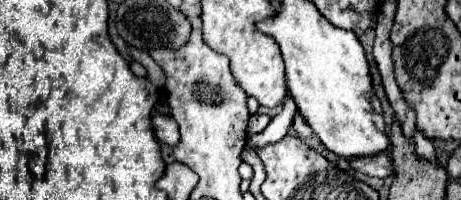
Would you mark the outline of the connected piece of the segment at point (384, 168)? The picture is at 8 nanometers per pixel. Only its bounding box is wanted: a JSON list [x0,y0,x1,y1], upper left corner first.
[350,154,394,178]

